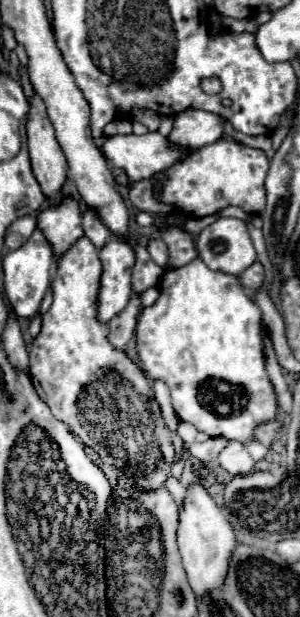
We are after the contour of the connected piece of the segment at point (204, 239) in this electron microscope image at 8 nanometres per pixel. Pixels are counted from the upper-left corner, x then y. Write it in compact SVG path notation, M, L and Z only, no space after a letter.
M219 217L205 227L195 243L197 255L211 269L241 275L257 257L247 225L235 217Z

